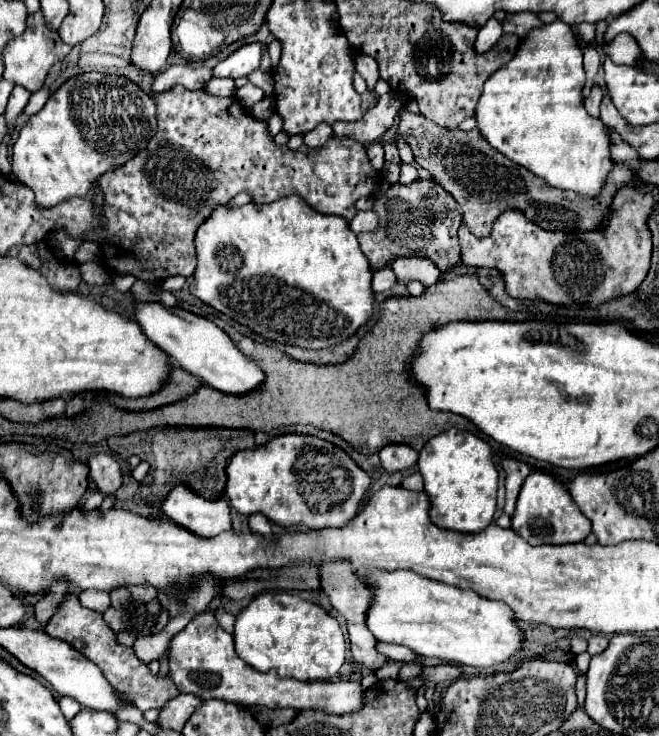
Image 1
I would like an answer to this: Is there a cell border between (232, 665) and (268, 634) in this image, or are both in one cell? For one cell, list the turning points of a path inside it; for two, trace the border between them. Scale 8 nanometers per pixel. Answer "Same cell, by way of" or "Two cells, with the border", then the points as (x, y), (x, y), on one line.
Two cells, with the border (233, 635), (234, 648), (237, 655), (247, 665), (261, 673), (275, 670), (279, 677), (293, 678), (304, 682), (330, 681), (334, 679)

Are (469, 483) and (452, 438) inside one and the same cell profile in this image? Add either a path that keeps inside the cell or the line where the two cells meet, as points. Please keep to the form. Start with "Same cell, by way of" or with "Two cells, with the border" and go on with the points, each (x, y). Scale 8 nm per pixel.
Same cell, by way of (469, 487), (460, 482), (449, 474), (443, 463)

